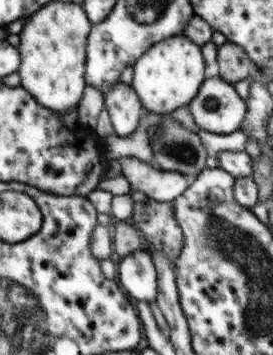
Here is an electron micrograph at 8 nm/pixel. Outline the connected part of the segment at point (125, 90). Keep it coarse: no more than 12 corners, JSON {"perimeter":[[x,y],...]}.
{"perimeter":[[121,80],[104,95],[117,137],[132,136],[146,115]]}

